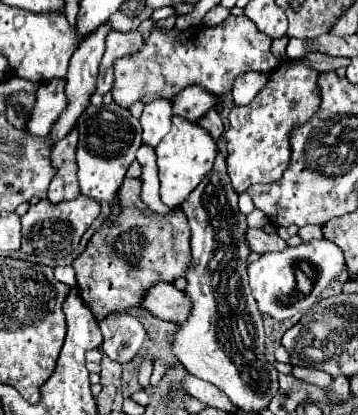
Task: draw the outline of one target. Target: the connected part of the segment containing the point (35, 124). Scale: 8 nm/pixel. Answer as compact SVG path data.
M51 79L37 89L37 101L25 123L27 135L45 137L51 129L51 123L57 121L65 109L65 79Z

